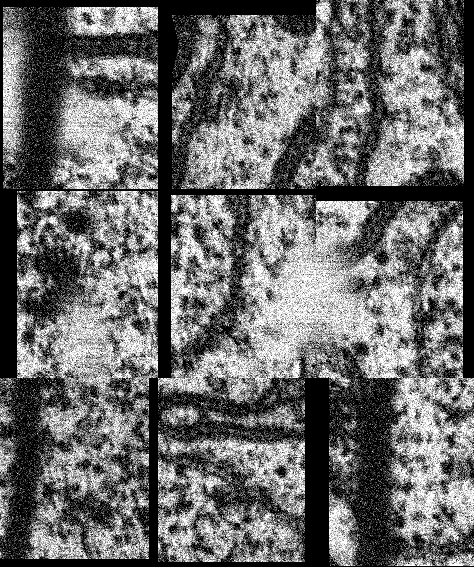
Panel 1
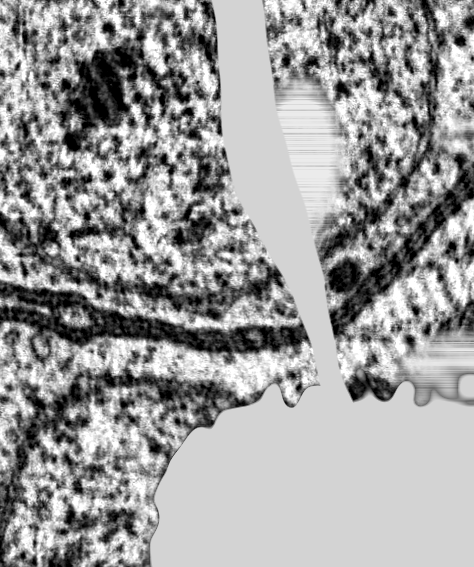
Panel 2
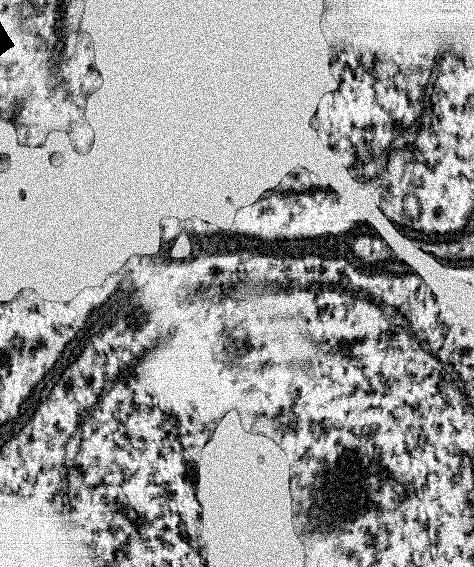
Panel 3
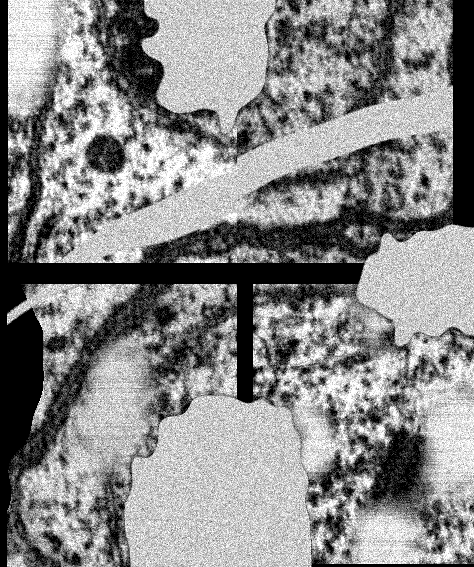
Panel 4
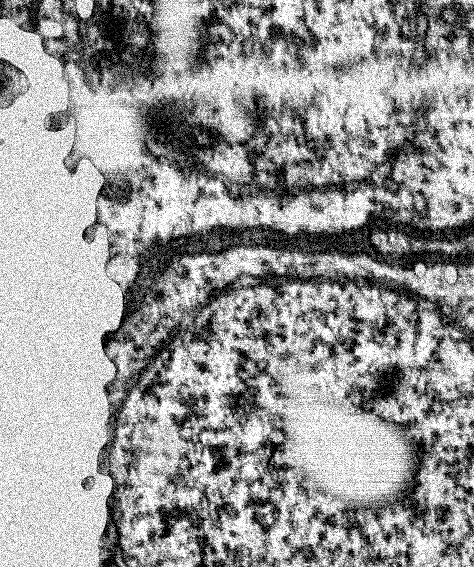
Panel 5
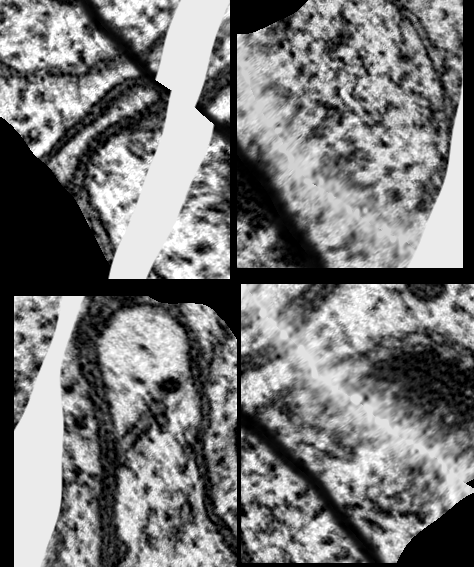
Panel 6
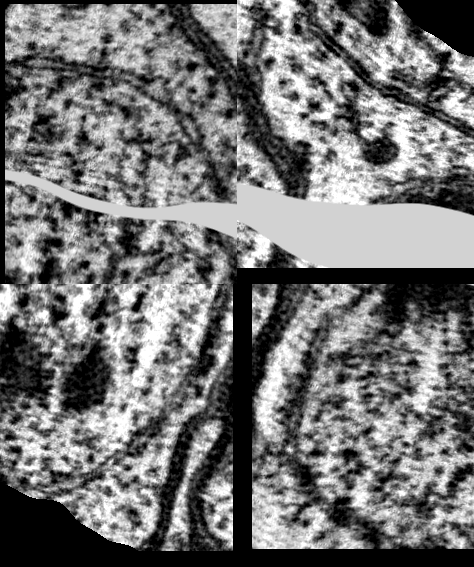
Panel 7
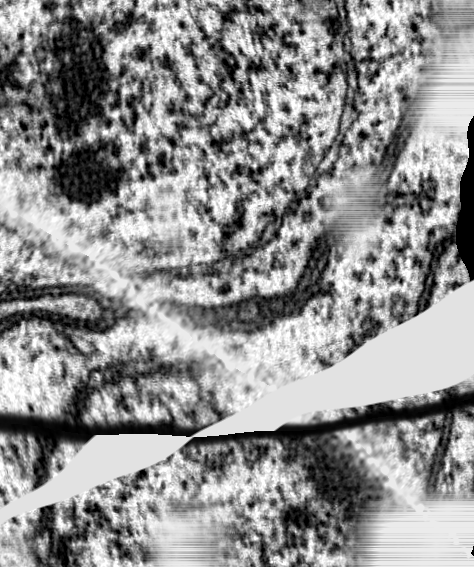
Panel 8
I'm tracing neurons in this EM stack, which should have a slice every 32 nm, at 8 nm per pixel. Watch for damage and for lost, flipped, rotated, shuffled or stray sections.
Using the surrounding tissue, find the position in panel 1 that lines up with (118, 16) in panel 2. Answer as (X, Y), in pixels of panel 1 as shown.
(56, 349)

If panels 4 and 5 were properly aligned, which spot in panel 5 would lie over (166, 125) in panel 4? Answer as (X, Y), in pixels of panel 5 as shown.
(175, 158)

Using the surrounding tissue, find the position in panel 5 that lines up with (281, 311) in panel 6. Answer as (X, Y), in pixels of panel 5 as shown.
(222, 252)

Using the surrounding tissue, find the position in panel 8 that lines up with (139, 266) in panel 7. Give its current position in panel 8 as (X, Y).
(207, 159)

